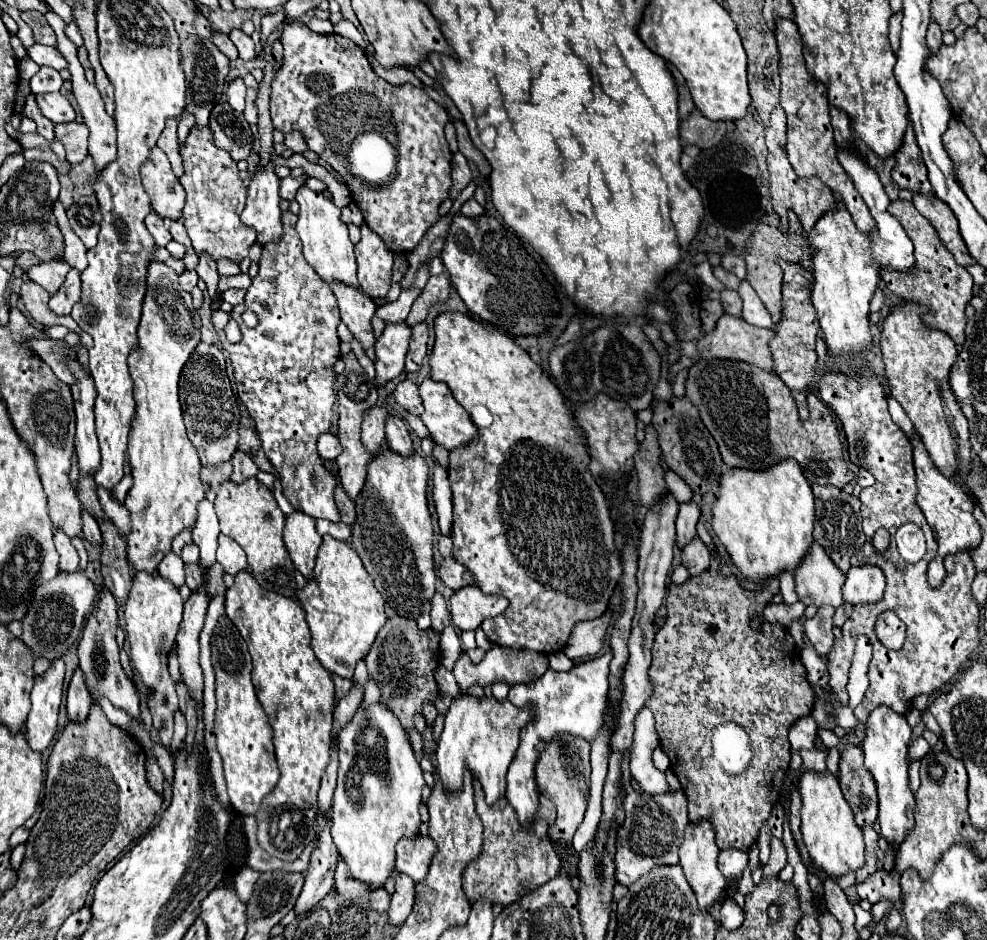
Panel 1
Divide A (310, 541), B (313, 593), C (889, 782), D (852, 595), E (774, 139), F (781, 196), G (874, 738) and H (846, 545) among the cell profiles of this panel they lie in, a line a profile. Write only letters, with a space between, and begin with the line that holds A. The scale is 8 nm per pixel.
A
B
C G
D
E F
H

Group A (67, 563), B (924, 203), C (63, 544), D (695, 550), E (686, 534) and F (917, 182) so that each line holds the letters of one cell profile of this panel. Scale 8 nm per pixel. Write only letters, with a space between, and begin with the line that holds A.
A C
B
D
E
F

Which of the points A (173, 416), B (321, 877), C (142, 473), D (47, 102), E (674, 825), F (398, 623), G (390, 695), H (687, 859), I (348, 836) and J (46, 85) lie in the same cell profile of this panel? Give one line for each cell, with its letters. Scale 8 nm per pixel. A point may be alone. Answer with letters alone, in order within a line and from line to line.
A C
B
D
E
F G
H
I
J

